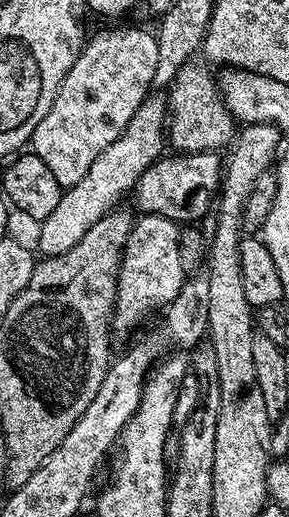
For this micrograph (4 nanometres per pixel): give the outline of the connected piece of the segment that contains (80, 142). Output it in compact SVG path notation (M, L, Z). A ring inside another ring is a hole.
M119 27L116 31L99 31L84 42L82 51L61 81L49 113L41 117L41 125L37 125L29 140L30 150L49 165L60 187L66 189L77 185L77 181L89 173L89 165L93 165L101 152L121 137L133 113L137 113L144 99L148 98L150 91L147 90L153 87L153 73L157 73L157 38L152 32L150 35L139 27Z

